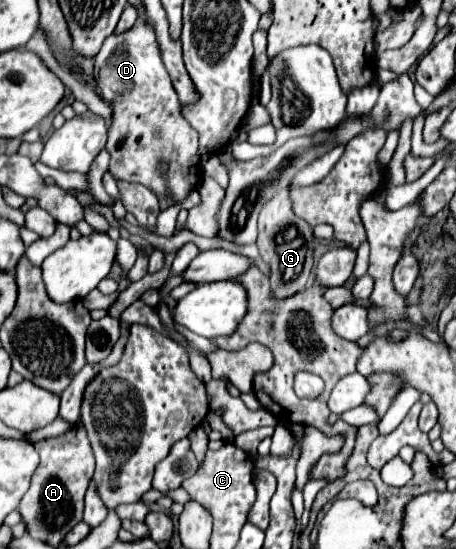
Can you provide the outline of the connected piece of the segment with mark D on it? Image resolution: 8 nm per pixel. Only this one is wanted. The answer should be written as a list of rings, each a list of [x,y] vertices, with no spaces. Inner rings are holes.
[[[140,18],[130,30],[108,36],[94,58],[94,80],[98,84],[102,98],[112,108],[112,122],[108,126],[108,142],[106,142],[106,152],[110,154],[110,174],[116,180],[140,182],[152,188],[152,192],[156,194],[172,192],[176,196],[176,202],[182,202],[186,194],[194,186],[198,186],[202,176],[200,156],[196,156],[198,132],[180,114],[180,100],[172,88],[172,82],[168,80],[168,72],[164,68],[160,46],[156,42],[156,32],[152,24]],[[160,160],[166,160],[170,166],[166,176],[160,176],[160,172],[156,172],[156,164]]]

